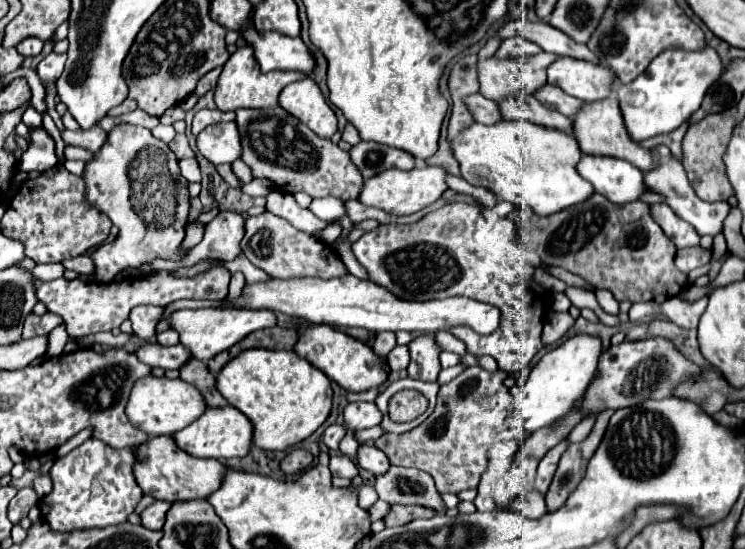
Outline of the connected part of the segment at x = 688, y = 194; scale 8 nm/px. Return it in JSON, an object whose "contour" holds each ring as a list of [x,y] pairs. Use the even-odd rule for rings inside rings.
{"contour":[[[667,159],[667,161],[657,161],[657,165],[649,171],[645,171],[643,175],[643,183],[651,193],[659,193],[663,197],[663,203],[667,203],[675,215],[679,215],[681,219],[685,219],[687,223],[691,223],[695,227],[695,231],[699,235],[711,235],[715,237],[719,231],[723,231],[723,219],[729,213],[729,203],[727,201],[715,201],[715,203],[707,203],[703,199],[699,199],[693,191],[693,187],[687,181],[687,175],[683,171],[683,165],[675,159]]]}

